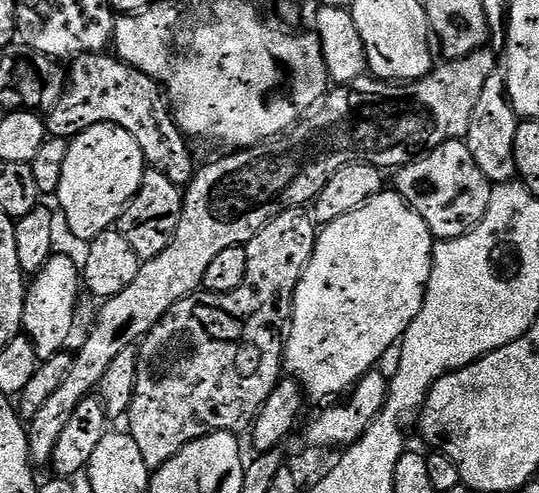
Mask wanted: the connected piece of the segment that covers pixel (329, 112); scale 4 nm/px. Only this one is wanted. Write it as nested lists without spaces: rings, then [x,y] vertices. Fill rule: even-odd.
[[[477,52],[466,56],[465,58],[454,58],[444,60],[433,65],[432,70],[426,76],[415,80],[405,81],[403,84],[397,84],[392,80],[381,80],[375,76],[365,76],[337,85],[335,88],[329,89],[324,95],[322,101],[305,117],[296,123],[291,130],[287,131],[279,138],[270,138],[266,142],[260,142],[256,146],[249,146],[243,150],[228,152],[225,158],[220,158],[217,162],[212,162],[208,167],[197,169],[193,179],[188,183],[184,190],[184,207],[182,208],[182,220],[178,220],[178,232],[174,232],[174,240],[170,240],[170,248],[166,248],[166,252],[158,252],[158,256],[141,261],[138,276],[134,276],[134,284],[130,284],[130,288],[122,288],[122,292],[118,292],[118,296],[107,299],[103,303],[104,306],[100,310],[100,315],[96,318],[96,323],[92,326],[92,331],[88,334],[88,339],[80,346],[80,351],[72,354],[72,367],[66,376],[66,380],[62,380],[62,384],[58,384],[58,389],[51,394],[50,400],[46,400],[46,404],[42,404],[42,408],[38,408],[38,412],[34,412],[34,416],[27,423],[28,431],[28,455],[32,458],[33,467],[47,467],[54,456],[54,448],[58,445],[58,439],[62,437],[62,431],[66,429],[66,423],[70,420],[70,416],[74,416],[74,408],[78,408],[78,404],[82,404],[82,400],[86,400],[99,387],[101,380],[106,376],[106,372],[110,368],[110,364],[114,364],[114,358],[118,356],[118,352],[135,347],[137,343],[152,331],[153,328],[162,320],[162,316],[166,316],[170,312],[170,308],[174,308],[174,304],[178,304],[183,298],[189,298],[191,294],[197,293],[203,287],[204,277],[206,276],[206,268],[210,268],[210,264],[214,261],[214,256],[218,256],[218,252],[222,252],[222,248],[234,248],[235,246],[244,246],[253,238],[263,226],[270,220],[274,220],[274,216],[278,216],[286,208],[304,208],[309,205],[322,192],[322,188],[326,188],[326,184],[330,180],[330,176],[334,176],[334,172],[338,172],[338,168],[349,166],[355,162],[368,162],[371,166],[381,168],[399,168],[417,162],[423,154],[429,154],[434,148],[438,148],[447,142],[455,142],[464,140],[468,137],[468,129],[470,128],[470,120],[474,116],[474,108],[478,105],[478,99],[482,96],[482,88],[486,88],[486,80],[490,80],[492,74],[497,73],[496,58],[492,54],[484,54],[485,52]]]

